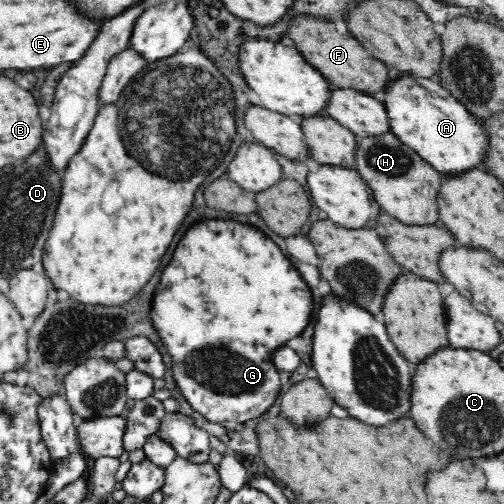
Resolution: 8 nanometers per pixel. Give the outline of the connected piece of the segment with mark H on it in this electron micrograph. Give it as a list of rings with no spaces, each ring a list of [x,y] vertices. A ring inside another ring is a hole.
[[[392,131],[355,136],[353,168],[361,174],[374,195],[379,211],[390,214],[406,225],[438,223],[436,192],[441,172],[404,144]]]

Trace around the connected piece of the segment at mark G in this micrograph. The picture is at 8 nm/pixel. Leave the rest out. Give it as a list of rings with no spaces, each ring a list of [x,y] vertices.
[[[206,218],[206,220],[192,224],[184,232],[184,236],[180,238],[180,242],[176,244],[176,248],[172,252],[170,264],[162,272],[160,282],[168,284],[168,286],[166,286],[166,290],[160,292],[160,296],[152,298],[152,310],[149,312],[150,323],[152,323],[152,327],[154,327],[154,331],[156,331],[166,353],[170,355],[170,369],[167,370],[167,373],[172,375],[172,382],[176,385],[176,389],[180,391],[180,394],[192,409],[210,422],[221,423],[226,420],[242,423],[250,420],[250,418],[257,420],[274,404],[274,400],[278,399],[278,392],[281,390],[279,370],[276,370],[276,367],[272,364],[271,354],[294,336],[301,336],[308,326],[313,309],[312,293],[308,290],[309,287],[300,278],[299,272],[294,270],[292,262],[284,254],[286,253],[278,247],[276,242],[272,241],[264,232],[260,232],[260,229],[254,228],[253,225],[242,224],[242,222],[230,218],[228,220]]]

